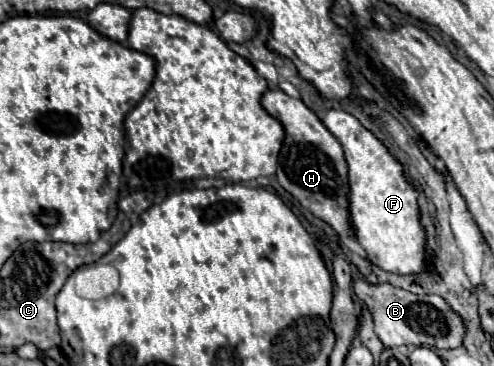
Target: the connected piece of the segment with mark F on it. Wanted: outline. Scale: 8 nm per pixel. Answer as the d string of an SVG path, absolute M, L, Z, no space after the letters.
M327 110L321 118L339 140L349 168L349 222L367 258L385 272L419 274L425 270L425 232L419 226L417 190L405 180L401 164L361 122L345 110Z

